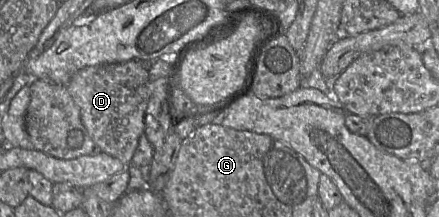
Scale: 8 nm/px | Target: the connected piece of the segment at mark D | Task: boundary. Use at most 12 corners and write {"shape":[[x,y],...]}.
{"shape":[[129,60],[87,66],[67,85],[102,152],[131,165],[151,95]]}

